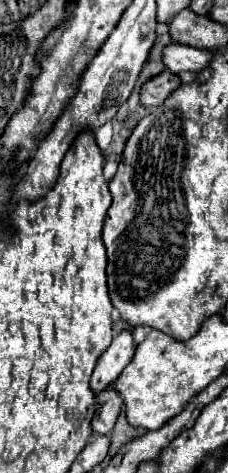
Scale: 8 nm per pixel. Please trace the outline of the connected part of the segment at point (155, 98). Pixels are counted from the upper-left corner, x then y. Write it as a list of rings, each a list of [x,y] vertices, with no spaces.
[[[170,70],[160,72],[158,76],[150,78],[142,90],[140,90],[140,104],[144,108],[156,108],[158,104],[162,104],[170,92],[174,92],[180,86],[180,78],[176,74],[172,74]]]

